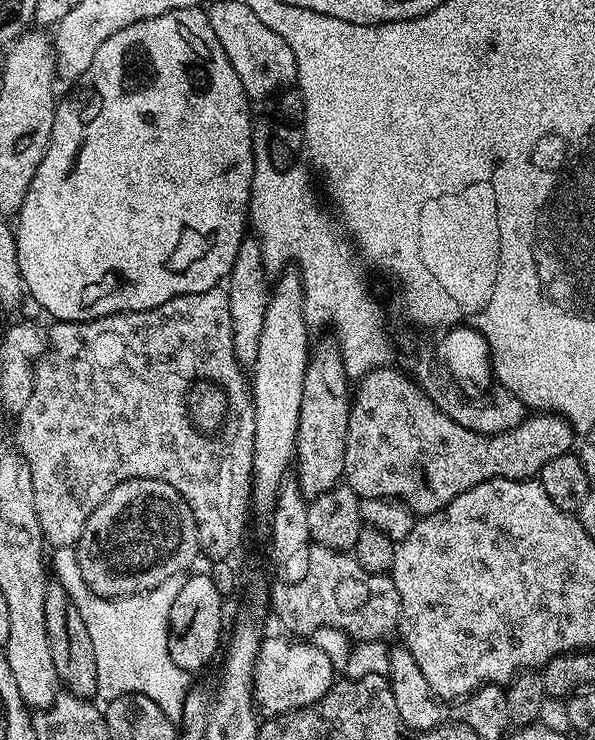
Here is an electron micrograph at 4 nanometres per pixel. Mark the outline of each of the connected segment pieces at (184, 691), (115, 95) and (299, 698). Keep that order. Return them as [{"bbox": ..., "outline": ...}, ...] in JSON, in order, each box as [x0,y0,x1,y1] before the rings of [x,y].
[{"bbox":[50,548,190,722],"outline":[[[58,548],[51,553],[50,572],[55,583],[60,584],[66,594],[70,594],[70,602],[78,606],[78,614],[82,614],[82,622],[86,622],[90,642],[94,645],[96,696],[107,702],[122,694],[142,694],[150,698],[150,702],[156,703],[166,718],[179,722],[190,691],[190,676],[177,666],[174,658],[170,658],[168,623],[170,606],[174,606],[174,598],[178,598],[178,590],[182,590],[185,577],[166,578],[166,582],[148,592],[107,600],[94,595],[84,585],[82,570],[78,570],[76,563],[70,562],[67,548]]]},{"bbox":[14,7,254,321],"outline":[[[203,7],[183,8],[182,10],[170,10],[166,14],[158,14],[158,18],[146,18],[142,22],[134,22],[134,26],[126,26],[126,30],[118,30],[118,34],[110,34],[102,46],[98,46],[98,54],[94,54],[94,62],[90,62],[86,74],[82,74],[76,88],[68,97],[61,99],[56,106],[56,117],[54,118],[54,130],[50,134],[50,142],[46,146],[46,154],[42,162],[38,162],[38,170],[34,174],[34,182],[30,182],[30,190],[26,190],[26,202],[22,202],[18,215],[14,220],[14,231],[16,234],[16,249],[18,250],[18,270],[23,287],[32,295],[32,300],[40,308],[45,308],[52,315],[53,321],[58,320],[93,320],[119,312],[141,312],[150,310],[154,306],[162,306],[162,302],[170,302],[175,296],[182,294],[198,294],[211,288],[217,287],[221,282],[227,281],[232,272],[234,258],[238,254],[238,246],[244,241],[246,229],[249,227],[248,203],[250,202],[250,190],[254,178],[254,154],[252,150],[252,112],[248,109],[250,99],[239,81],[238,74],[230,64],[230,58],[222,48],[218,37],[214,34],[213,27],[208,21],[207,11]]]},{"bbox":[252,635,334,717],"outline":[[[287,635],[272,636],[263,641],[256,655],[256,673],[252,686],[256,707],[265,717],[285,716],[295,708],[305,708],[318,702],[334,683],[334,669],[330,658],[310,642]]]}]

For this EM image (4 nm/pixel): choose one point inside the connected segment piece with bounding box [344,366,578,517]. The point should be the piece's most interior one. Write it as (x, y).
(399, 446)

